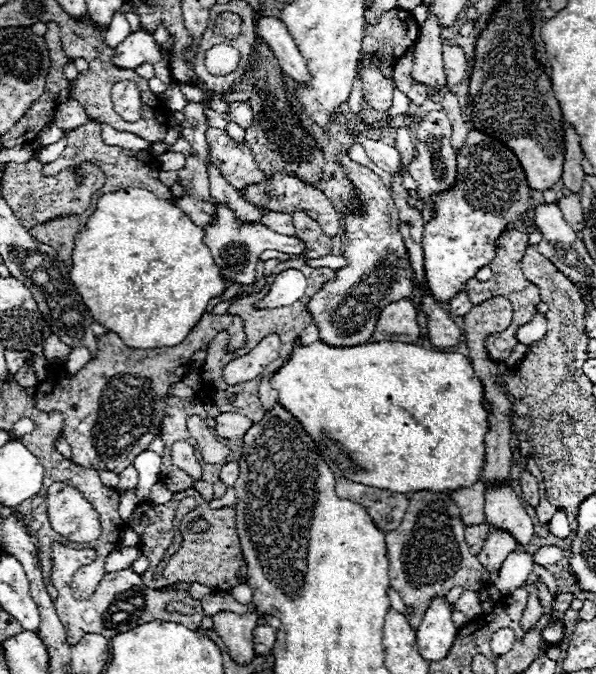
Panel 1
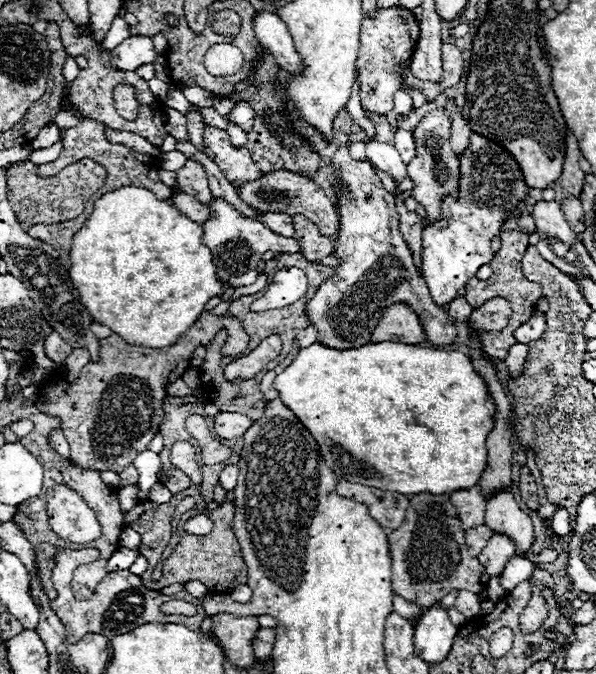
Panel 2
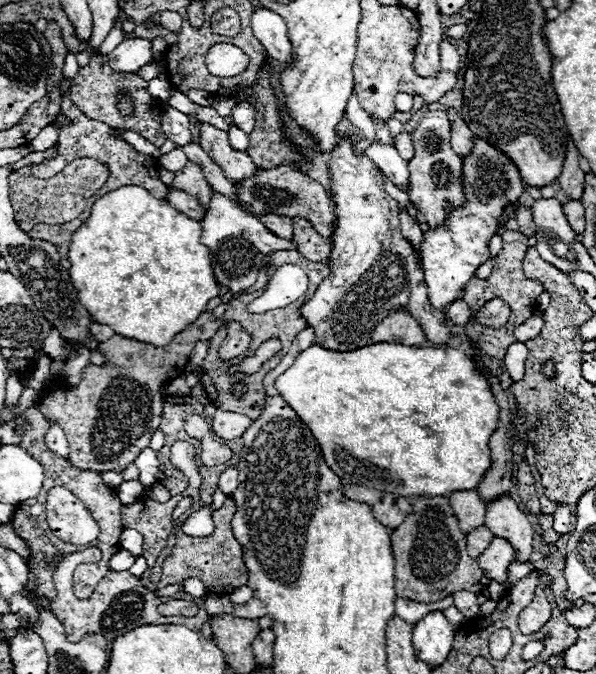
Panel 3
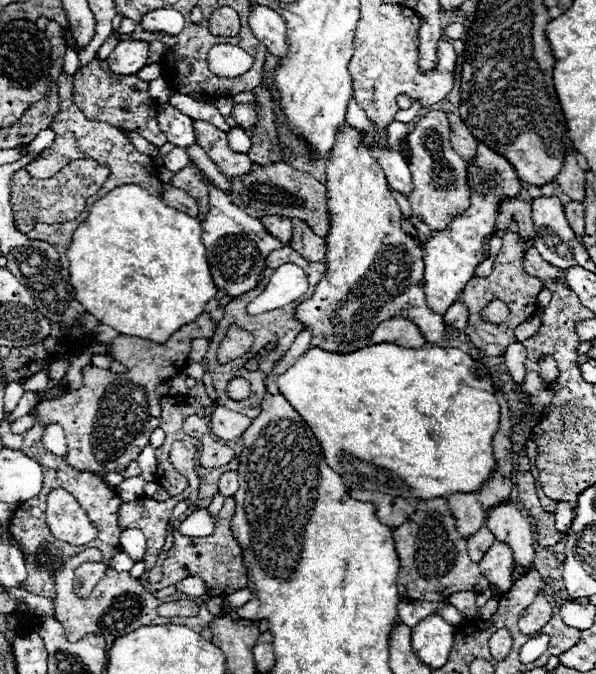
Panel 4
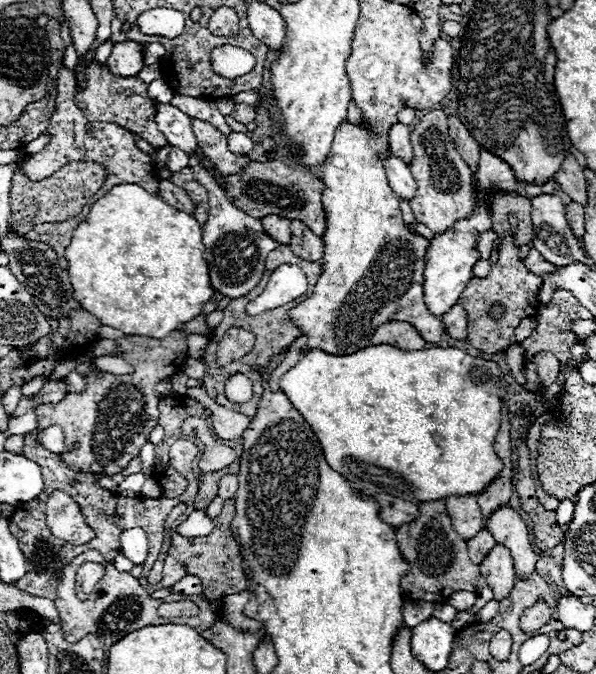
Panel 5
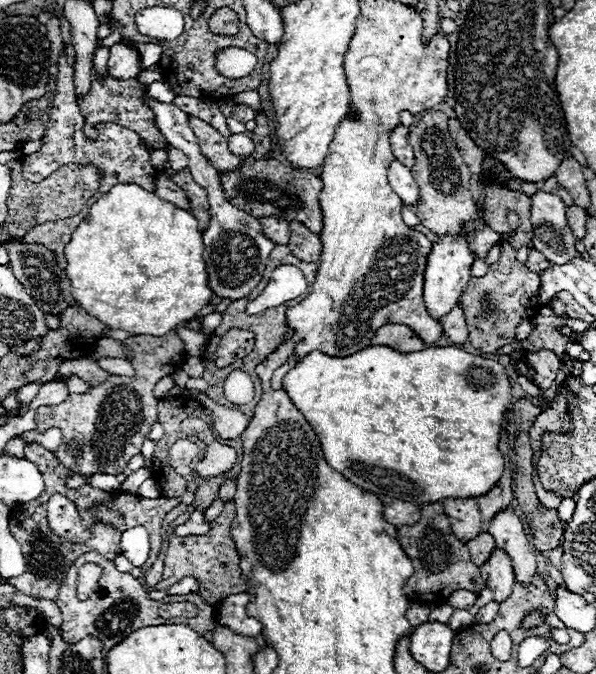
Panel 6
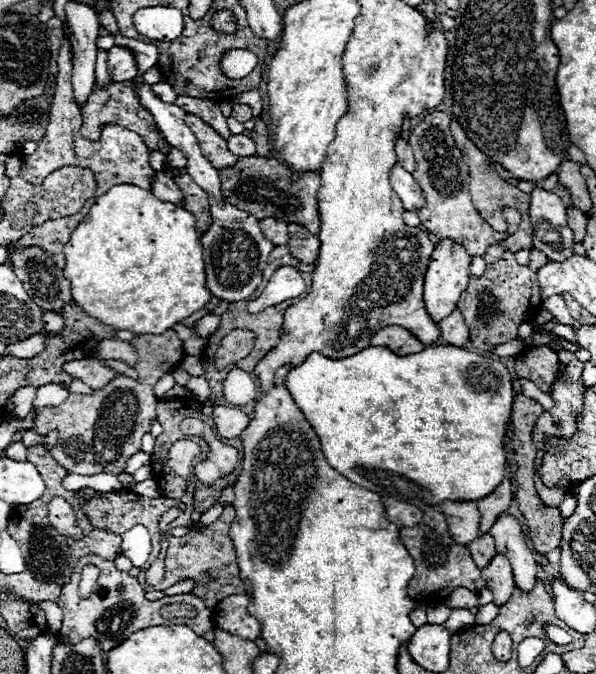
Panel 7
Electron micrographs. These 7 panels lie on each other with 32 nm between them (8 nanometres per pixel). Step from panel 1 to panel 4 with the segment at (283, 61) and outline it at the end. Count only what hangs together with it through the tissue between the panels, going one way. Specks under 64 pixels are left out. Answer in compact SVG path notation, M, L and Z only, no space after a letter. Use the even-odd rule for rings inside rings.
M254 4L250 12L250 28L258 40L266 46L266 50L278 58L286 58L288 40L286 40L286 22L280 14L270 10L268 6Z

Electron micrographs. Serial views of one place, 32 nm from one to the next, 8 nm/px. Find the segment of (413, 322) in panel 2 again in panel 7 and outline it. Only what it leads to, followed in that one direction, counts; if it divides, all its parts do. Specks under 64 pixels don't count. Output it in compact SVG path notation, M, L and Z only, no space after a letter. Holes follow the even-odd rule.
M386 326L380 328L374 336L372 336L372 346L386 346L392 352L398 354L412 354L418 350L424 350L424 344L406 328L402 326Z

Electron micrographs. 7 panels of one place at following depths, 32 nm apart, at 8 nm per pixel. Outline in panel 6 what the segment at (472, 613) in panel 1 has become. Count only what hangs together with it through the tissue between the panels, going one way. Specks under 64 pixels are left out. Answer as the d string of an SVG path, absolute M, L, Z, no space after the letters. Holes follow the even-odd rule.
M458 590L458 592L452 592L448 596L446 604L452 606L452 608L458 608L458 610L468 610L468 608L472 608L476 604L476 598L478 596L474 592L470 592L470 590Z

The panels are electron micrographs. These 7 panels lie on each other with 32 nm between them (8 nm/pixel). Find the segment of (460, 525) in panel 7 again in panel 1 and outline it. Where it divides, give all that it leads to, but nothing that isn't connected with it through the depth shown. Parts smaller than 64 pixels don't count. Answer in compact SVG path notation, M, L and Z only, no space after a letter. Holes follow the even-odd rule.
M476 480L468 488L454 490L452 500L462 508L460 510L462 512L462 522L466 526L484 522L484 484L482 484L482 480Z

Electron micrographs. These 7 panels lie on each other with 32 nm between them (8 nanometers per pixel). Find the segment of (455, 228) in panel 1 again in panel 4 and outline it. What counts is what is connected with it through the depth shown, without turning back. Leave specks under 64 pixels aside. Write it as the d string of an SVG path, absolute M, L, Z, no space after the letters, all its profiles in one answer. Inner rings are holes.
M478 142L476 156L468 162L468 188L470 188L470 206L464 214L454 216L448 224L450 228L434 230L424 244L424 284L426 300L434 312L446 312L462 294L466 282L474 278L474 270L480 262L486 260L482 250L484 240L496 232L498 208L504 200L516 198L522 190L522 182L514 166L488 148L484 142Z

